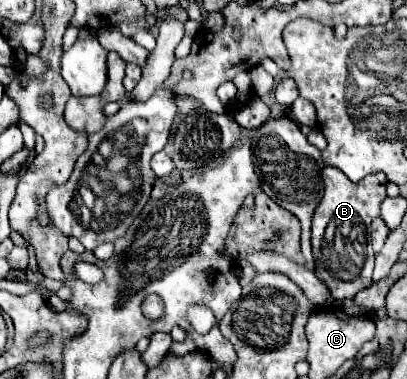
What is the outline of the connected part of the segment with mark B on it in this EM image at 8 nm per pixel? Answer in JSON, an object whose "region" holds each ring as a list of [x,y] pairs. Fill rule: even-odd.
{"region":[[[325,166],[323,182],[325,182],[325,194],[315,210],[313,228],[311,228],[315,274],[319,276],[319,280],[323,280],[329,286],[331,296],[335,300],[353,298],[359,290],[371,286],[373,282],[371,280],[373,252],[363,226],[371,224],[381,214],[379,206],[387,198],[385,192],[387,178],[383,176],[383,172],[377,172],[355,184],[347,176],[343,176],[343,172],[339,172],[337,168]]]}

